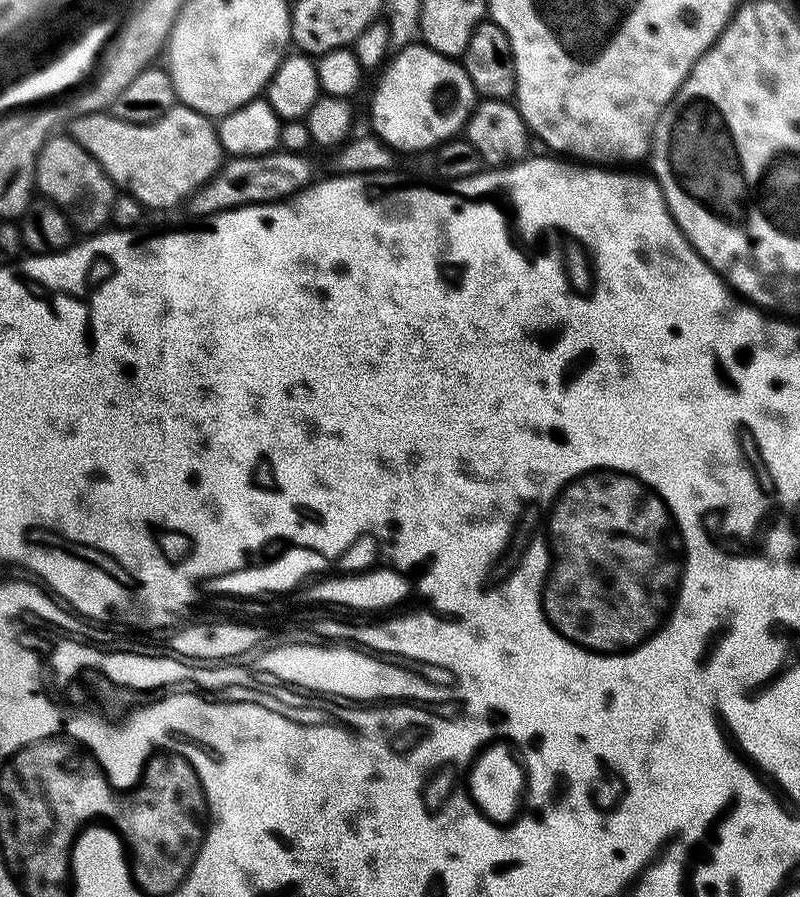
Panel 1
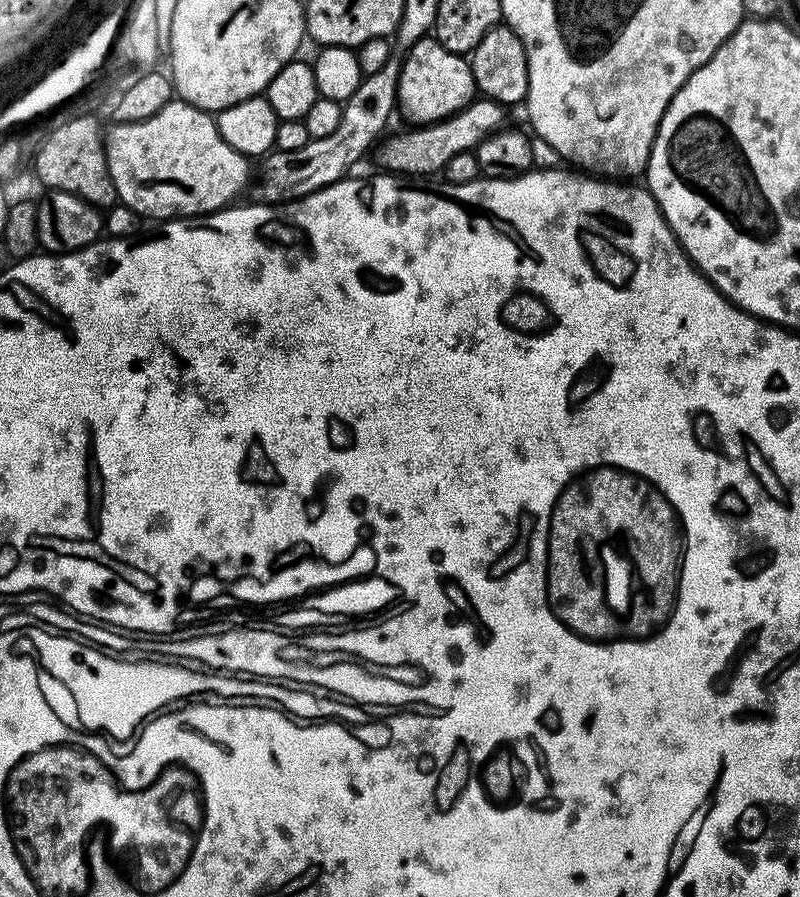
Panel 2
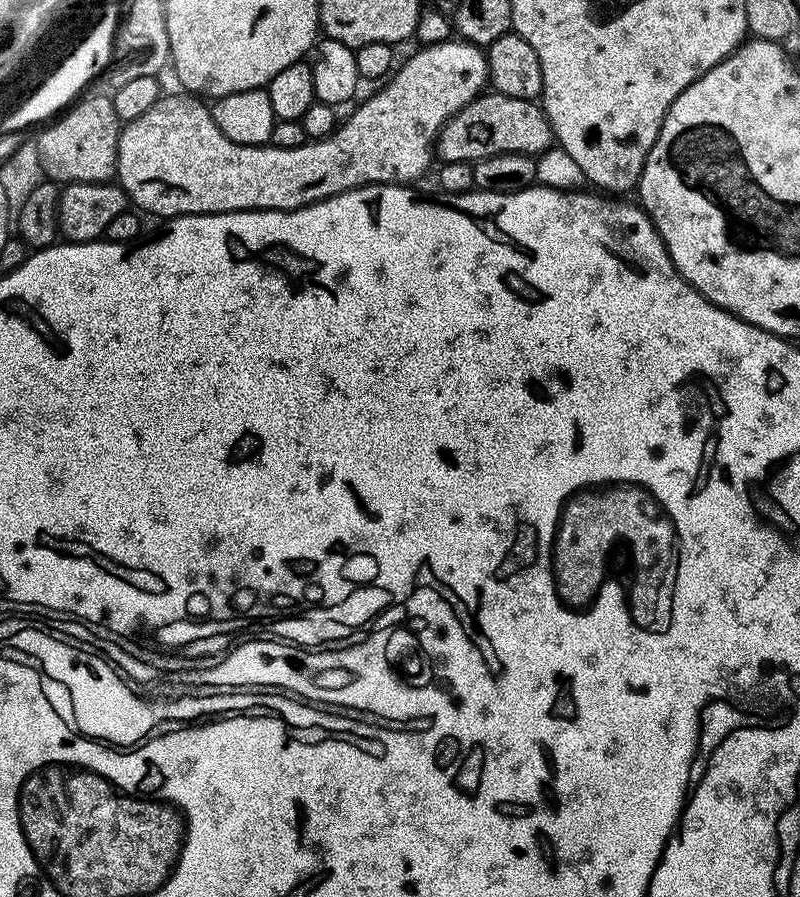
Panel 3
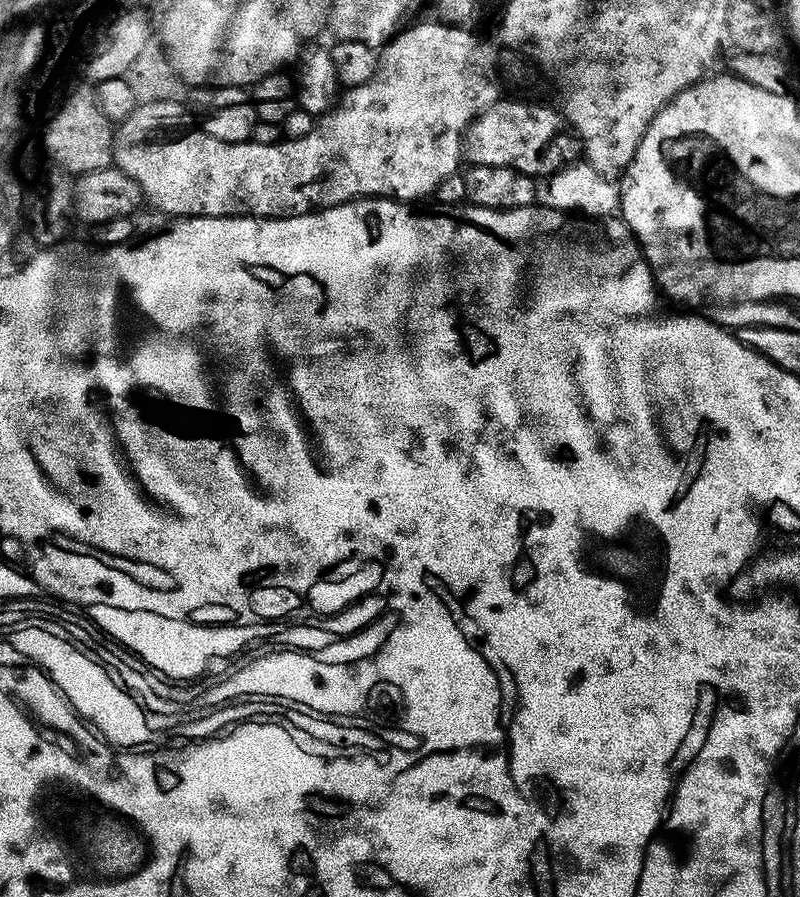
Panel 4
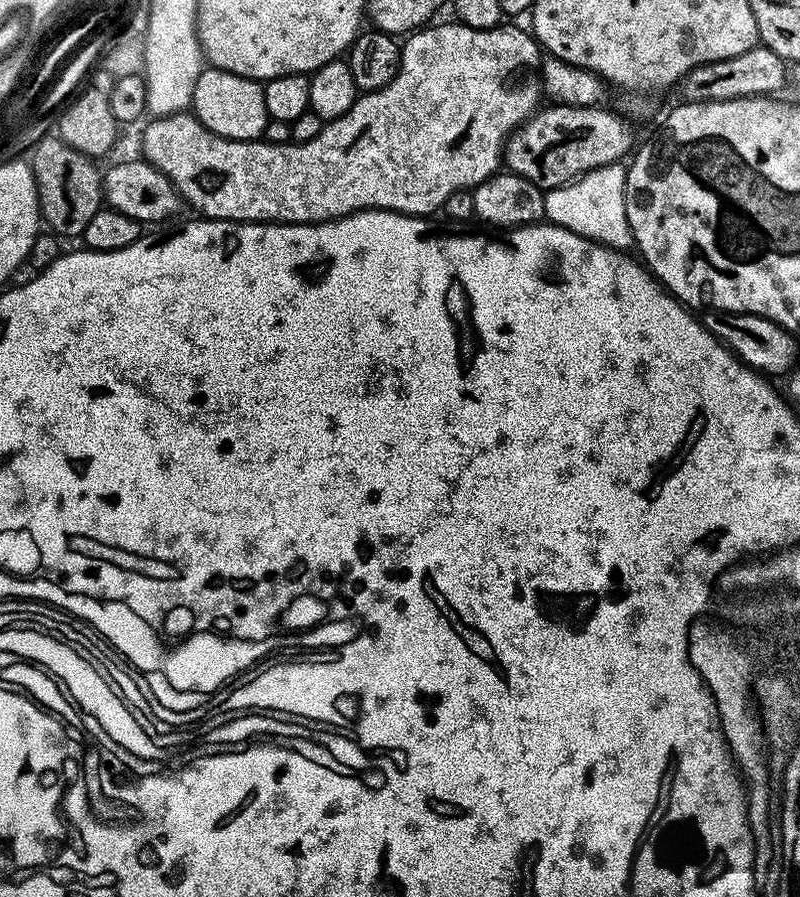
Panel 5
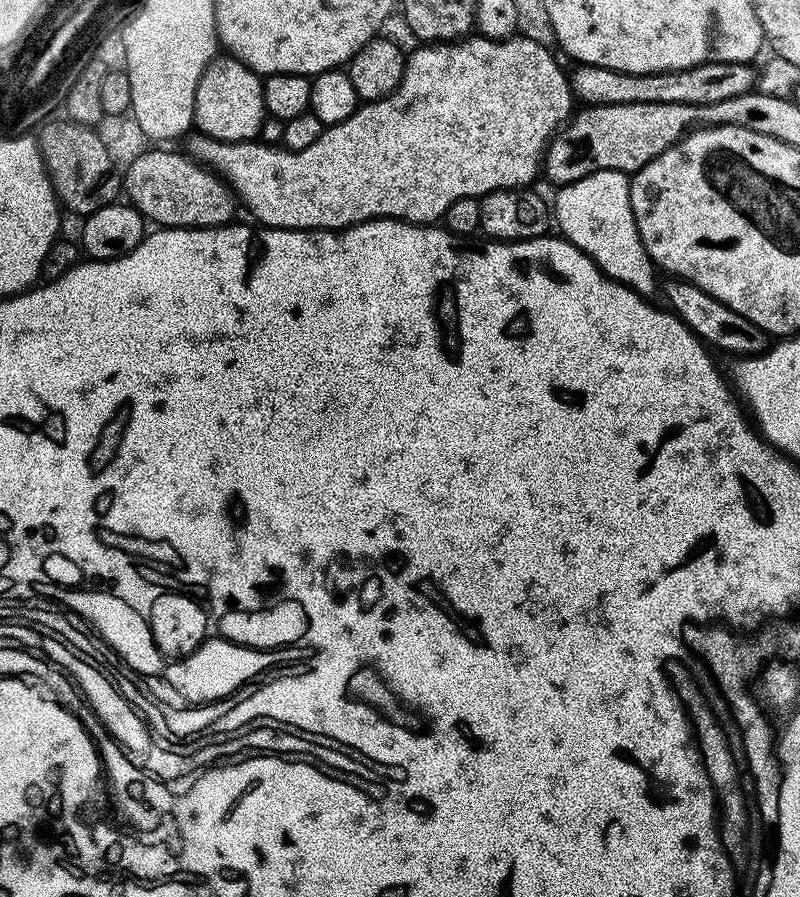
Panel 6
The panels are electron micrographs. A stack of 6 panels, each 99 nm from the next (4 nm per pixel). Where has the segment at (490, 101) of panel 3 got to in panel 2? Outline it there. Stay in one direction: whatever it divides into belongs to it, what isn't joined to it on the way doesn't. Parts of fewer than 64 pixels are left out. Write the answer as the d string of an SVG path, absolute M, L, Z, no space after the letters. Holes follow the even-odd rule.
M477 98L453 116L438 120L434 124L409 127L409 132L400 132L397 136L385 135L375 149L376 160L383 171L388 174L399 174L405 178L432 178L443 173L446 162L454 158L454 154L471 152L480 145L486 137L493 136L505 127L505 105Z

